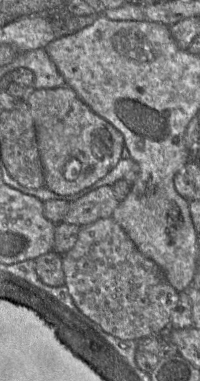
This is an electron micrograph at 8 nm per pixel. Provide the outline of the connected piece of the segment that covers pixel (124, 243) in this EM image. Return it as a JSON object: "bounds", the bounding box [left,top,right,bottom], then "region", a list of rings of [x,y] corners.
{"bounds":[62,216,179,341],"region":[[[112,216],[81,226],[75,245],[62,256],[62,267],[64,284],[77,307],[111,335],[138,341],[170,328],[179,292],[169,284],[160,267],[137,249]]]}

